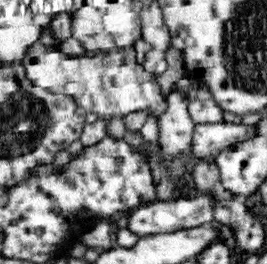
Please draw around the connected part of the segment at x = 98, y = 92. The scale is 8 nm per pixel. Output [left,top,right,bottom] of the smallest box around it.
[20,41,167,121]

